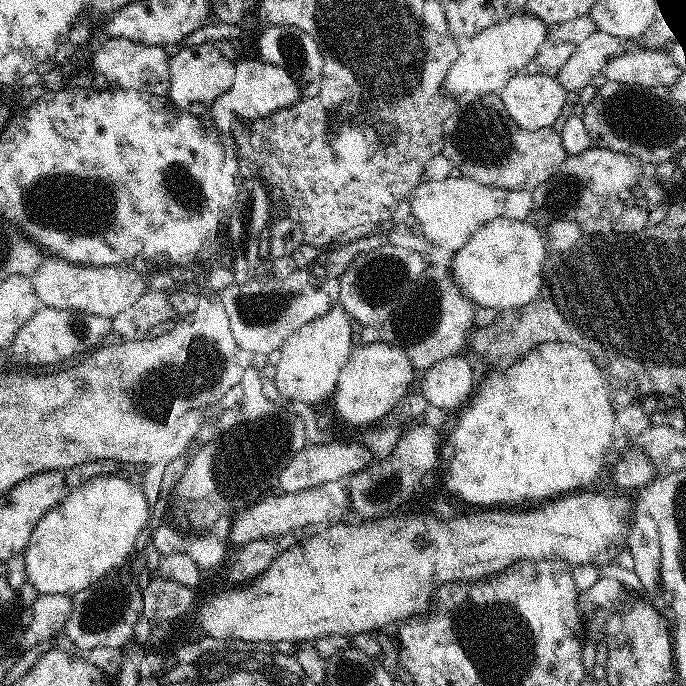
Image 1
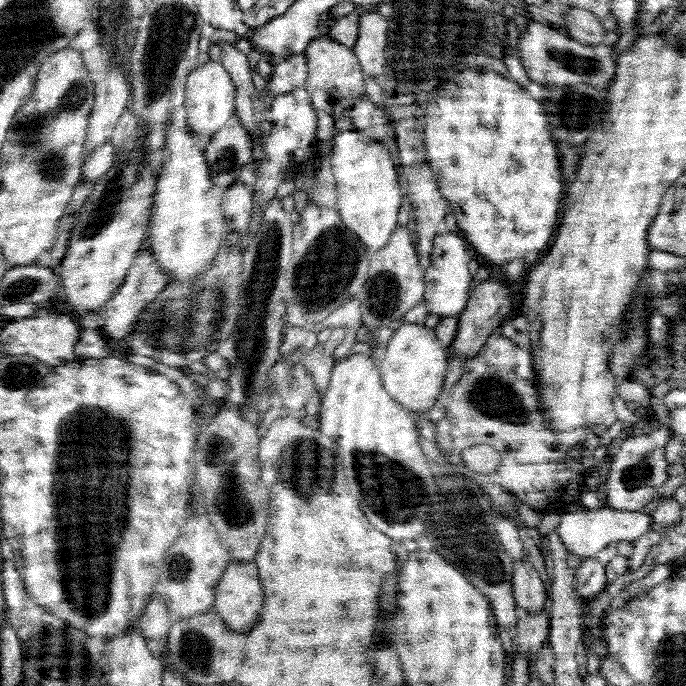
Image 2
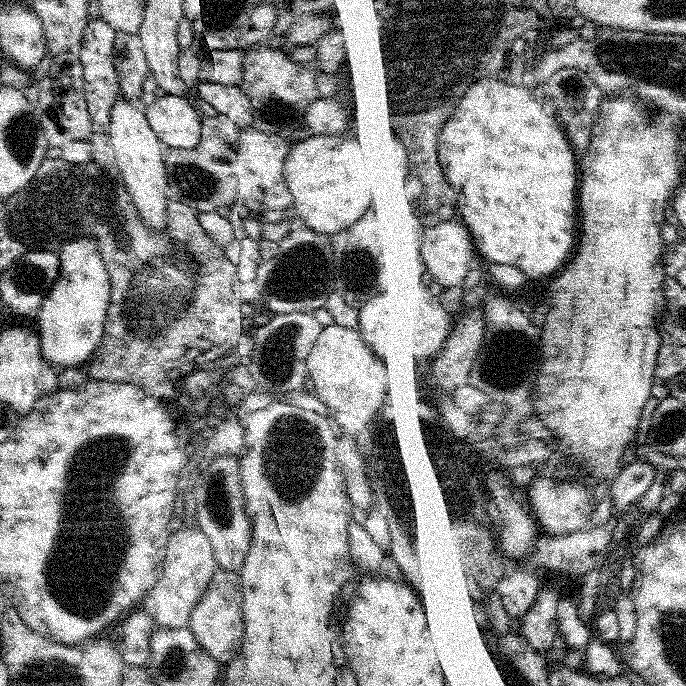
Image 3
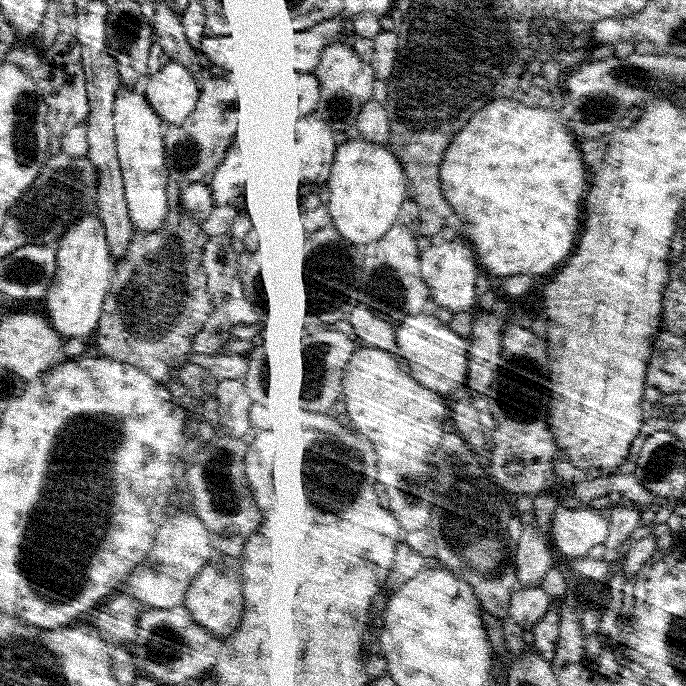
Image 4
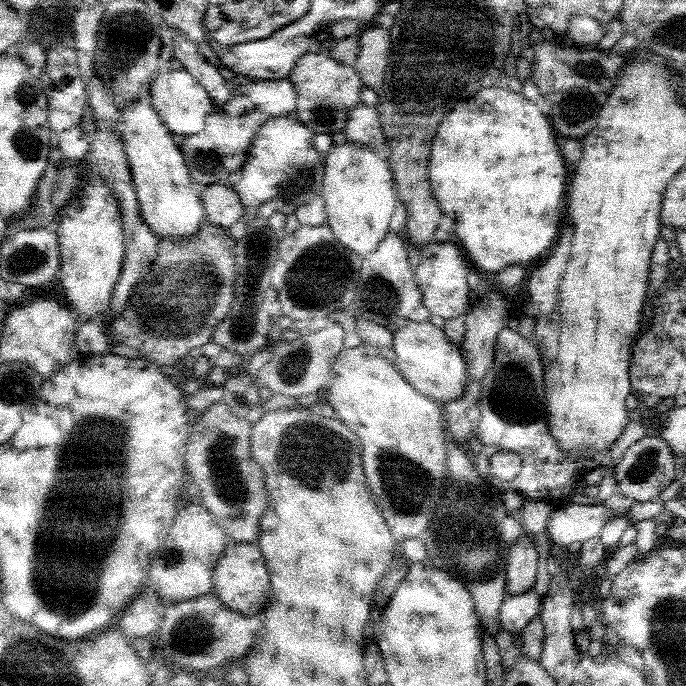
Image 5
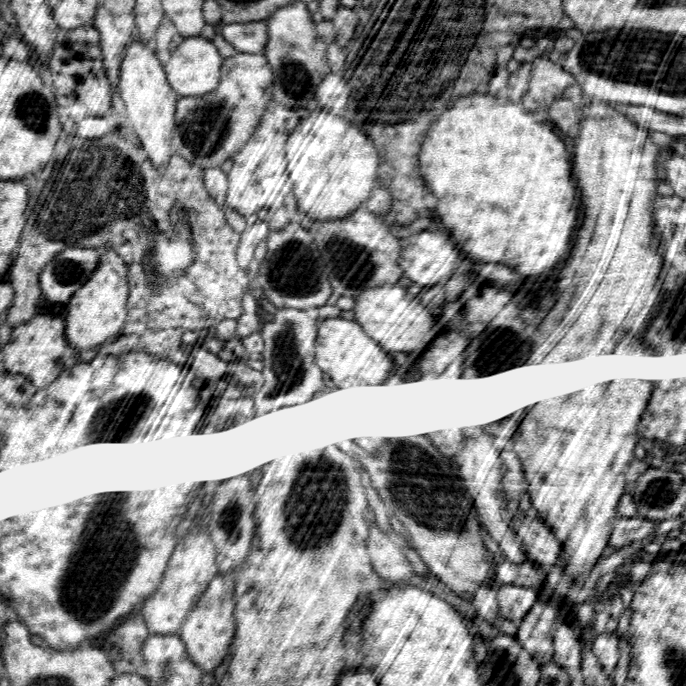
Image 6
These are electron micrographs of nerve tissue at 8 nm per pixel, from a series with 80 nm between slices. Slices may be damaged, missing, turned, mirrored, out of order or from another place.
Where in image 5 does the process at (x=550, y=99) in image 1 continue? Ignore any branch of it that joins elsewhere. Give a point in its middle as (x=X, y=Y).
(x=180, y=99)

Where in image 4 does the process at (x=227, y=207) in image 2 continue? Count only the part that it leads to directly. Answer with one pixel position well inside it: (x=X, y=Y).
(x=195, y=198)

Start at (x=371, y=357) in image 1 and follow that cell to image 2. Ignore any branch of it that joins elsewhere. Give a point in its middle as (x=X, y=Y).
(x=415, y=370)

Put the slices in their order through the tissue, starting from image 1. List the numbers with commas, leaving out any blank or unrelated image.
1, 6, 3, 4, 5, 2

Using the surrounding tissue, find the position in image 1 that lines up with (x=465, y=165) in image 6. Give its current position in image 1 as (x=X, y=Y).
(x=544, y=387)

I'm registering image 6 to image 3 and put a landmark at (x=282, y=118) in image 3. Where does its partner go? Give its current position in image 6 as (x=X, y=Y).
(x=301, y=92)

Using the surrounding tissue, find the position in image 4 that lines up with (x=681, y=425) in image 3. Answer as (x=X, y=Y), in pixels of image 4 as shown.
(x=674, y=464)

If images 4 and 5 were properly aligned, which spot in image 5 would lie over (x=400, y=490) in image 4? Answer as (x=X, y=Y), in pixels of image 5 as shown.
(x=391, y=488)

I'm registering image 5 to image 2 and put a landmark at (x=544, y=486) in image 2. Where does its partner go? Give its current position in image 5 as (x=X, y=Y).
(x=555, y=482)

